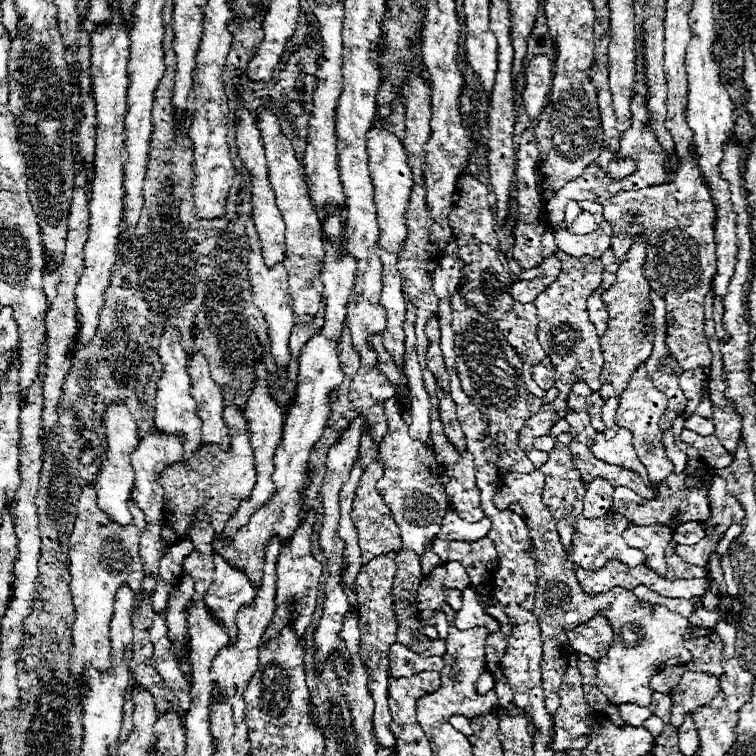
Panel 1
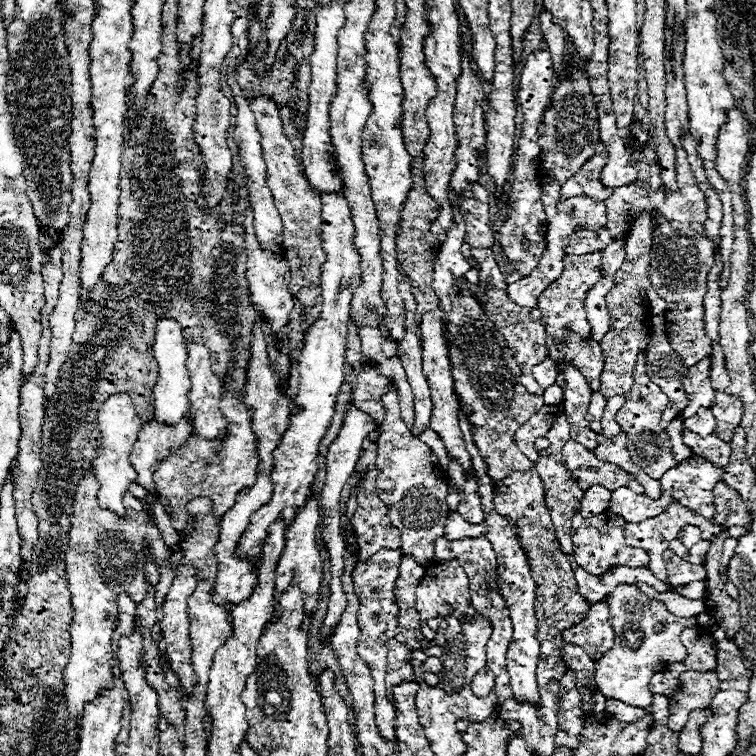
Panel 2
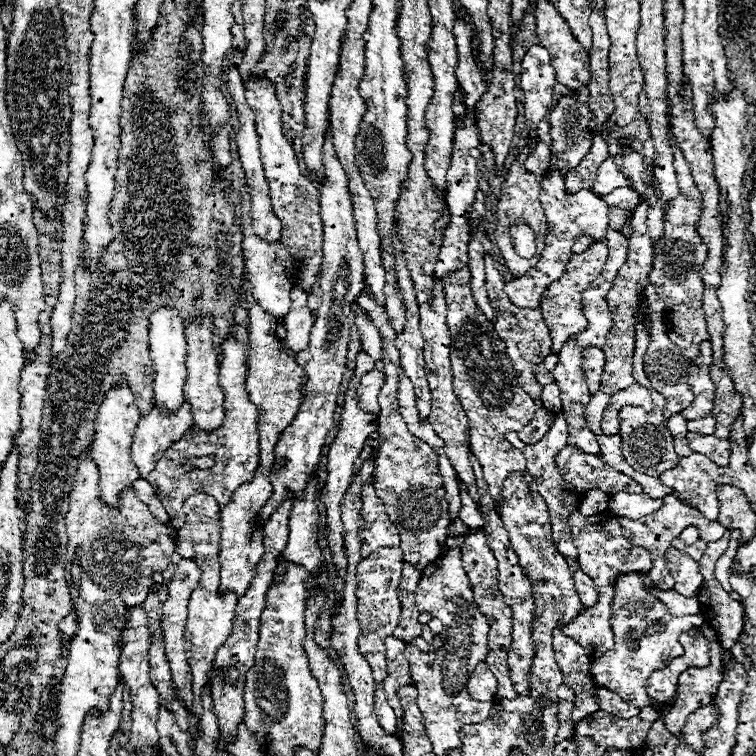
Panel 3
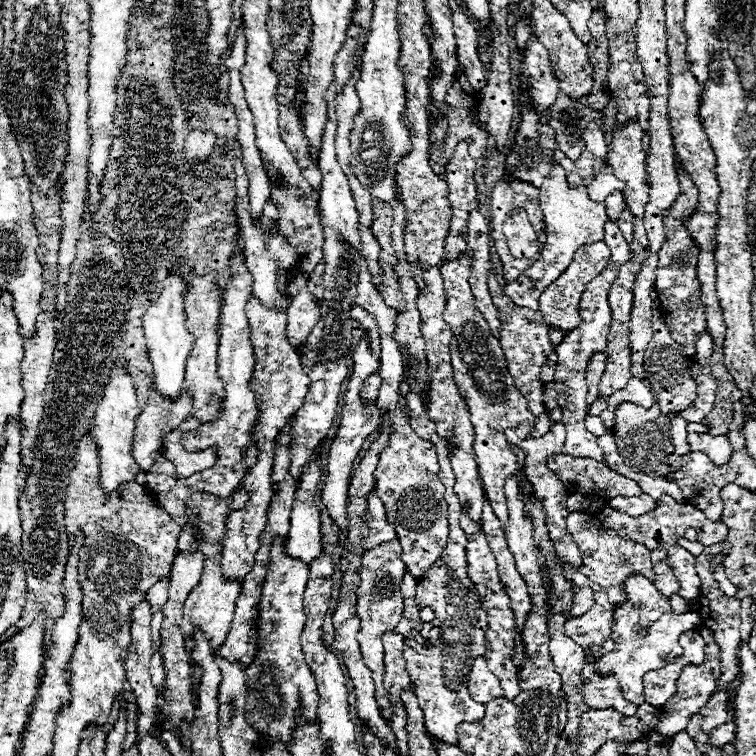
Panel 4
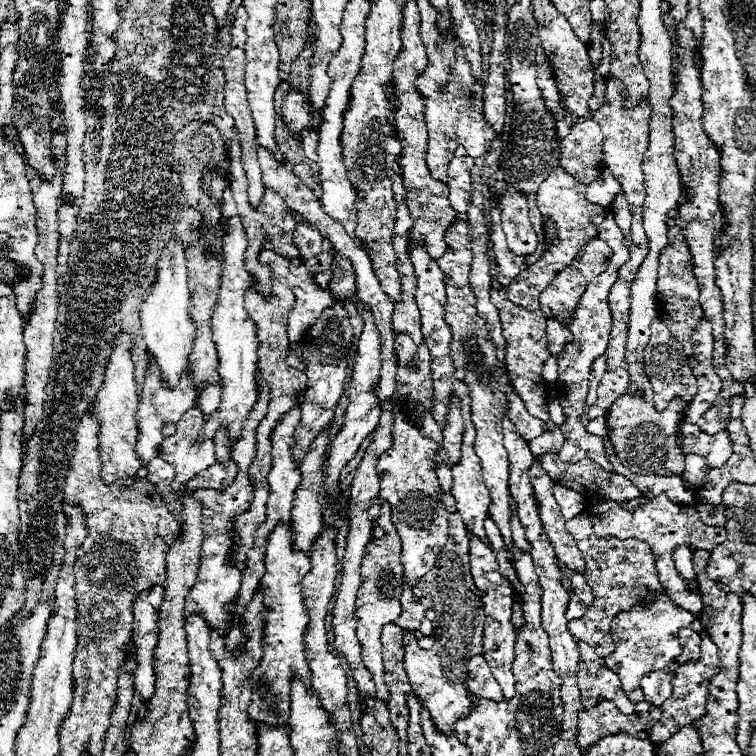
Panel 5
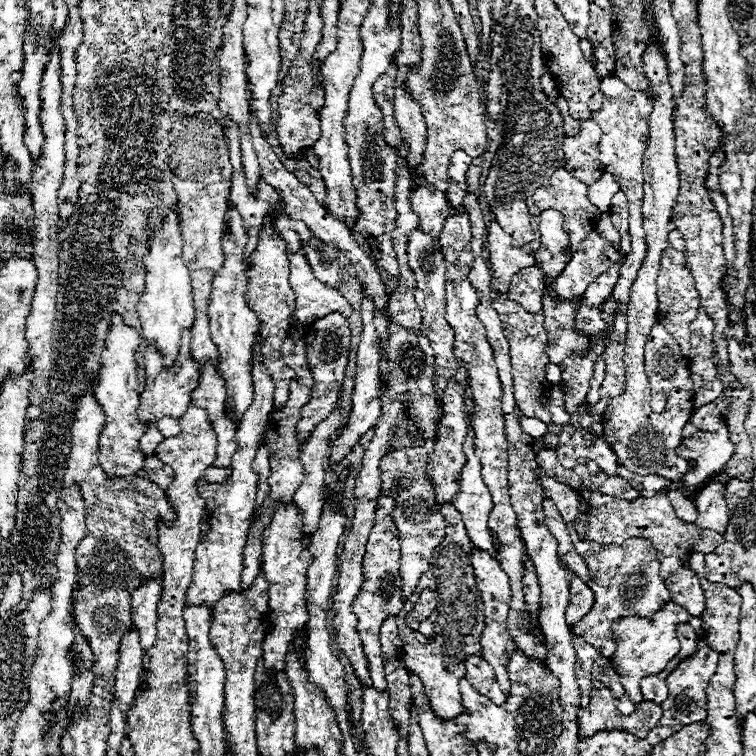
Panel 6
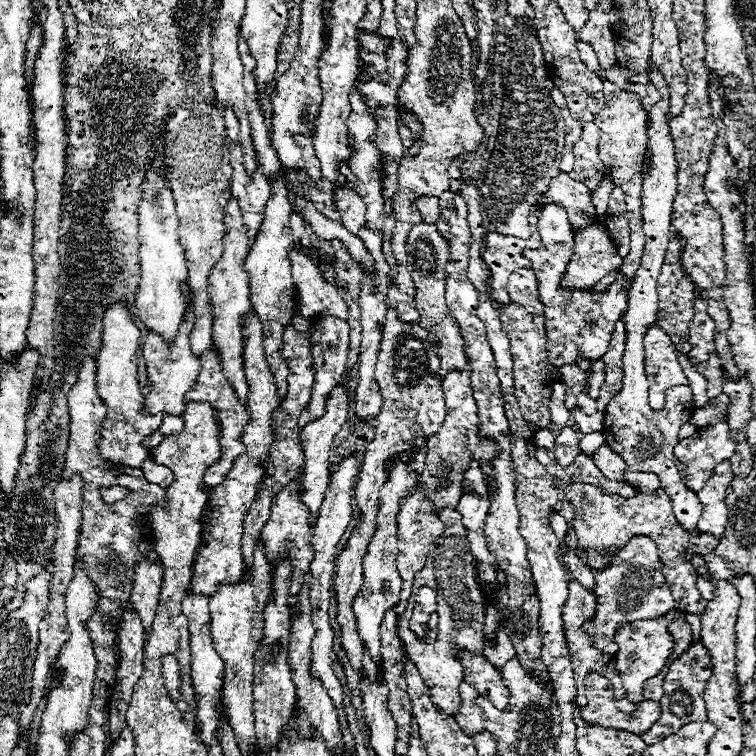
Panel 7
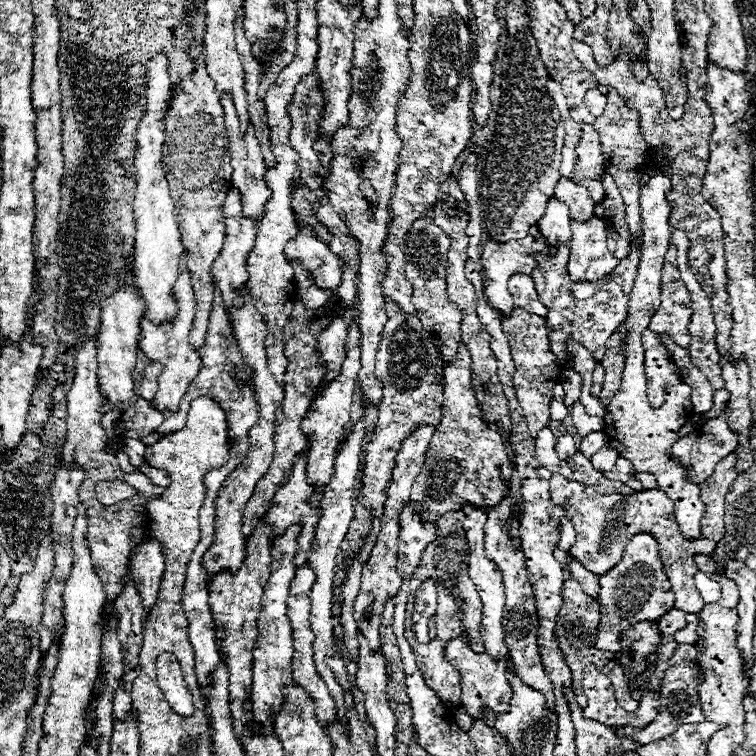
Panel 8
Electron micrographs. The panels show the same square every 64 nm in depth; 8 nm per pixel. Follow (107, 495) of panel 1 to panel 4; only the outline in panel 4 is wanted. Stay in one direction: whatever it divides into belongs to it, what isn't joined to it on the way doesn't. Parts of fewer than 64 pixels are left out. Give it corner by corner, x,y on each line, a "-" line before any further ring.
118,360
110,374
110,382
104,386
102,400
94,414
94,428
92,428
92,436
96,438
96,446
98,446
100,484
106,492
116,490
122,482
134,480
136,474
140,472
140,466
132,456
132,442
134,442
134,428
136,428
134,422
138,414
140,414
140,404
136,400
136,388
132,376
128,374
126,364

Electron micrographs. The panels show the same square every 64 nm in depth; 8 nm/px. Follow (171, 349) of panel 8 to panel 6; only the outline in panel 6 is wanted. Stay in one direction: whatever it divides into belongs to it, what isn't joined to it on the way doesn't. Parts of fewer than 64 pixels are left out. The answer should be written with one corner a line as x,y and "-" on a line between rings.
184,328
184,332
182,332
182,340
180,340
180,348
178,348
178,360
170,368
170,372
164,368
162,354
160,354
160,350
154,344
148,344
146,350
144,350
144,366
146,366
146,384
144,384
144,392
140,396
138,416
140,416
142,422
150,422
150,426
148,426
148,432
140,438
140,448
144,450
146,456
154,456
154,450
156,450
156,446
162,440
162,434
156,428
156,422
162,416
180,418
190,406
190,392
198,386
200,364
196,364
192,360
192,356
190,356
190,328

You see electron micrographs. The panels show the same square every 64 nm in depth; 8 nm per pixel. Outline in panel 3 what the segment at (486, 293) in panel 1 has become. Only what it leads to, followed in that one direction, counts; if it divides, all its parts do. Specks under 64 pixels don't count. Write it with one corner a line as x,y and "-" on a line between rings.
490,254
484,256
484,262
486,262
486,292
488,292
488,298
490,298
490,304
496,312
496,332
498,336
504,340
506,344
506,352
508,352
508,358
512,360
512,368
516,372
516,380
518,380
518,386
534,400
540,400
542,396
542,386
538,384
536,376
534,376
534,368
538,364
544,362
544,358
548,354
552,354
552,338
550,338
550,330
548,326
544,324
544,318
542,318
542,312
540,310
530,310
530,308
516,308
508,296
504,294
504,278
500,276
500,272
494,268
494,260

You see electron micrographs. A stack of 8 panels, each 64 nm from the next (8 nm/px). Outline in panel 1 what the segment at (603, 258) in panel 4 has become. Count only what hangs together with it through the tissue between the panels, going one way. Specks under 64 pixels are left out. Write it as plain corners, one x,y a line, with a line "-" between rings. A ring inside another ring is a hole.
558,252
558,258
562,262
562,272
556,278
556,282
550,284
550,288
546,288
540,296
536,296
536,310
538,310
538,330
540,330
540,346
544,346
546,356
552,360
554,370
556,370
556,388
560,390
558,398
554,402
550,402
552,410
538,410
536,414
540,414
544,420
530,420
528,418
528,426
524,428
534,428
534,438
536,436
546,436
550,432
550,428
556,424
556,420
564,418
568,412
566,406
566,396
570,392
572,386
572,374
578,374
578,378
586,380
586,384
598,392
600,390
600,372
604,366
604,358
602,358
602,350
598,344
598,336
596,330
588,318
586,312
586,298
594,292
594,288
600,286
602,282
602,264
600,260
592,258
592,256
566,256
564,252
-
548,416
552,418
552,424
548,422

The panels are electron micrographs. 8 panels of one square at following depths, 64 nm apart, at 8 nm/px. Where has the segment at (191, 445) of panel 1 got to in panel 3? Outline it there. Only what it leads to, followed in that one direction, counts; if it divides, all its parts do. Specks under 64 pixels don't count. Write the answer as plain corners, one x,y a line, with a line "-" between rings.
160,306
156,312
152,312
152,316
148,318
148,348
150,348
150,358
154,362
154,370
156,370
156,380
154,380
154,400
156,404
164,406
168,412
174,412
176,408
180,408
184,404
184,384
186,384
186,350
188,350
188,342
184,336
184,322
180,318
180,314
176,312
176,308
168,308
168,306

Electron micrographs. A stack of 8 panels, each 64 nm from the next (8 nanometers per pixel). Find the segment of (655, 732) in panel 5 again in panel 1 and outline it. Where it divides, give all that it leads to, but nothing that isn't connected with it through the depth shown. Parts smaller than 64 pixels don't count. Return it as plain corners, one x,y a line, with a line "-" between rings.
692,670
684,672
684,676
680,678
680,684
670,694
672,698
670,724
680,728
680,724
684,722
684,714
694,712
696,708
708,704
708,700
712,700
716,692
720,692
716,676
692,672

